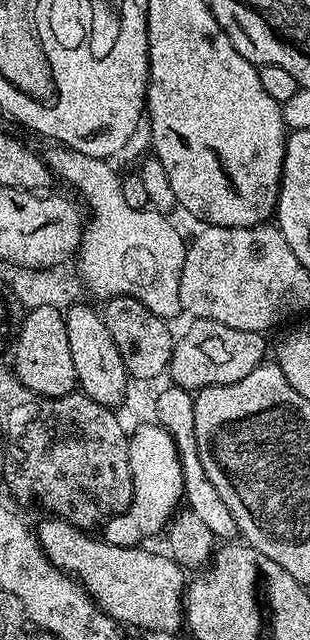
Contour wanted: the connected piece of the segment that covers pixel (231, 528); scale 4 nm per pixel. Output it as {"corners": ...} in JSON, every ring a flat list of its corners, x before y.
{"corners":[[176,386,165,388,163,394,159,394,157,399,155,420,172,434,175,448,181,455,183,486,185,487,183,500,188,511,197,515,211,529,211,534,215,538,233,538,238,535,235,518,231,514,231,510,227,510,227,502,223,502,219,490,215,490,215,486,211,486,211,482,207,478,207,470,203,470,203,461,199,458,199,442,195,438,195,402,193,397,194,393,187,388]]}

